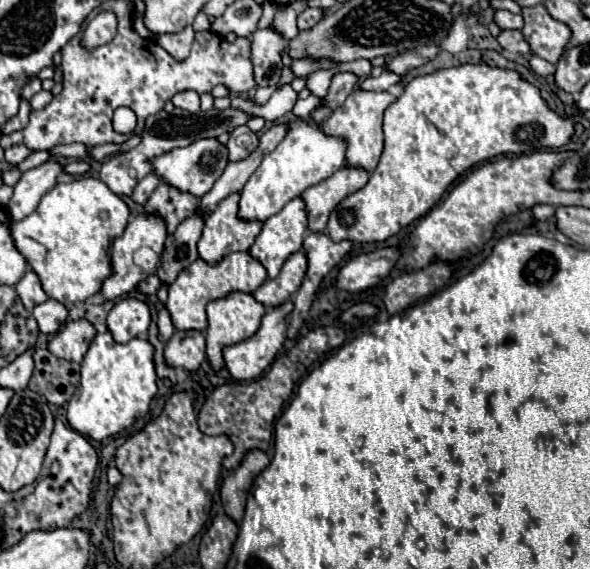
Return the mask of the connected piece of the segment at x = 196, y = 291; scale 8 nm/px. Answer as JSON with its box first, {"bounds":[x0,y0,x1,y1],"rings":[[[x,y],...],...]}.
{"bounds":[166,252,266,332],"rings":[[[234,252],[228,254],[218,264],[206,264],[204,260],[196,260],[188,270],[182,270],[180,276],[168,288],[168,302],[166,310],[170,312],[172,324],[176,330],[200,330],[204,332],[206,322],[206,304],[208,300],[226,298],[230,292],[246,292],[252,294],[262,282],[266,280],[264,266],[254,260],[248,252]]]}

